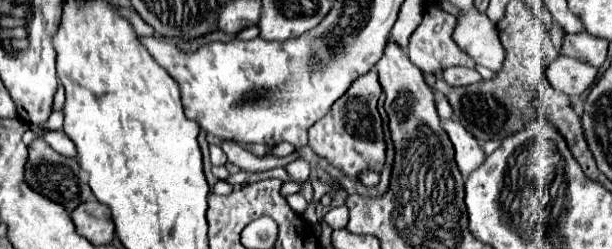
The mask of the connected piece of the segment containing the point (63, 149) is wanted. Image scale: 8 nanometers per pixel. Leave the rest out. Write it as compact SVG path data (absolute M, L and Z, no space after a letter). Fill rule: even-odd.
M64 130L48 132L48 134L44 136L44 140L46 140L56 152L60 152L62 156L70 156L70 158L76 158L76 156L78 156L74 142L64 134Z

